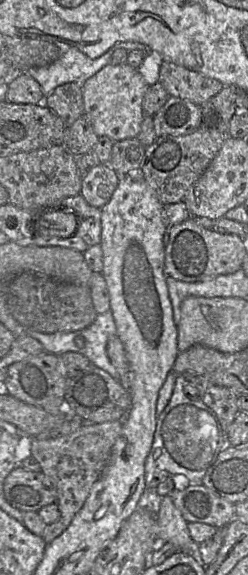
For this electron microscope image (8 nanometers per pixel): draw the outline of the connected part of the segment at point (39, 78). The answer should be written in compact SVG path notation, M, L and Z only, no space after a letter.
M127 41L116 43L103 55L92 59L79 49L70 47L50 65L32 67L27 73L40 84L43 94L47 98L56 87L65 83L83 85L87 79L110 63L111 56L116 49L152 52L140 42Z

